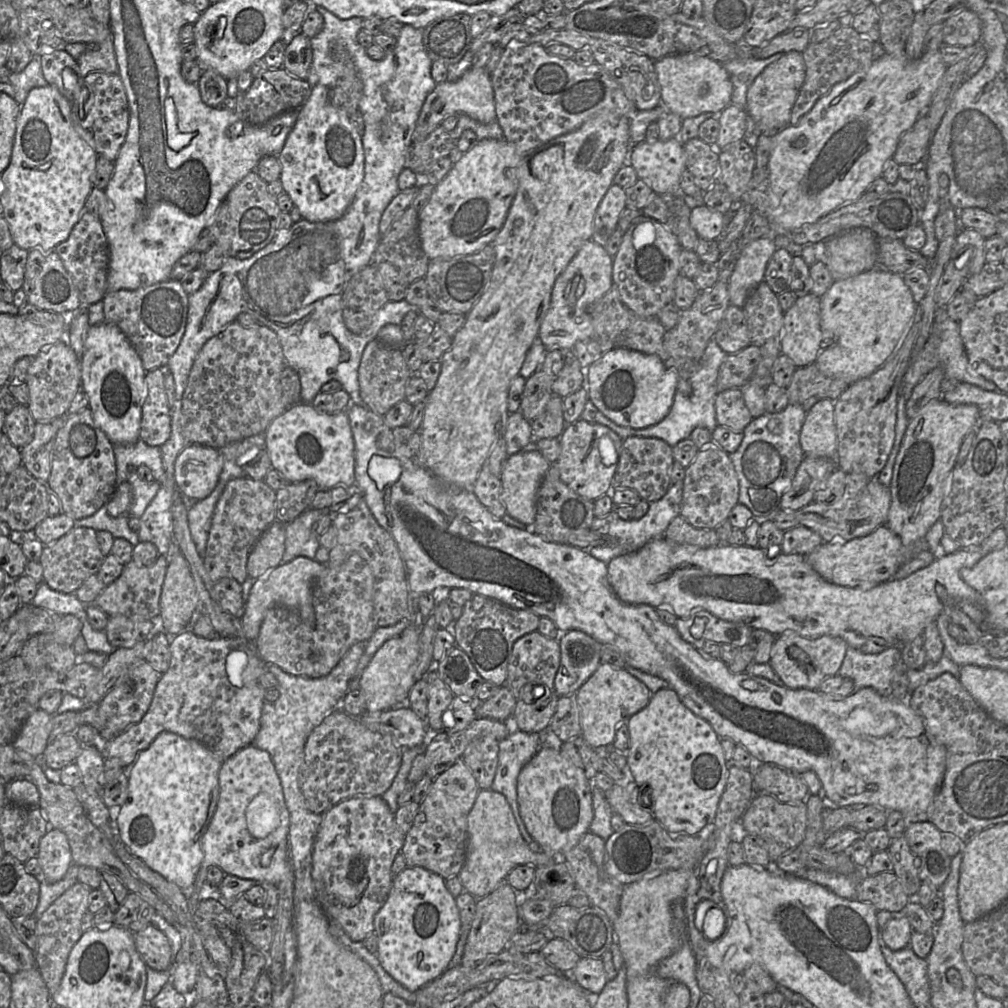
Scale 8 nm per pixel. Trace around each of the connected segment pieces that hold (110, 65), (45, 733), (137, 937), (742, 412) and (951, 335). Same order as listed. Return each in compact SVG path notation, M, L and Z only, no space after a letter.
M112 32L101 43L87 45L89 49L76 60L83 78L96 71L118 73Z
M37 709L25 721L11 744L40 759L49 744L52 716L43 709Z
M151 924L134 933L134 943L147 967L156 971L165 971L173 965L171 946L167 936Z
M740 389L719 392L715 400L716 420L719 426L742 432L753 417Z
M937 308L934 316L934 322L931 328L930 336L924 348L912 359L907 371L903 377L903 383L897 403L897 422L895 427L895 440L885 467L878 474L877 479L885 486L889 486L892 481L894 464L900 450L900 446L905 435L909 418L906 414L906 401L910 397L914 387L934 368L942 367L945 378L955 380L959 383L969 383L976 385L990 392L1002 392L997 385L990 380L979 375L970 365L963 341L960 335L959 322L949 318L945 308Z

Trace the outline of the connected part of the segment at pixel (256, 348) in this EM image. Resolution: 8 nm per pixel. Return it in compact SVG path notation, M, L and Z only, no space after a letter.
M237 321L210 338L197 355L182 398L181 433L188 444L220 449L232 442L263 434L268 425L288 407L283 402L280 376L286 367L278 336L269 327L243 326Z

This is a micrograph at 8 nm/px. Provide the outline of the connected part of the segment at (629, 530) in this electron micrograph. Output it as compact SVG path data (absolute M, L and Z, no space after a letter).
M683 481L672 484L661 499L650 502L647 514L638 520L625 521L616 517L610 524L606 542L603 545L589 549L588 552L596 559L608 564L613 558L635 552L649 541L662 537L671 521L680 515L683 487Z

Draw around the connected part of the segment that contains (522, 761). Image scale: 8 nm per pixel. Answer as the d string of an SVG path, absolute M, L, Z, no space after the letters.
M518 729L512 730L506 738L499 741L498 766L492 785L489 788L490 790L499 792L505 796L506 800L508 801L511 807L513 816L521 833L521 836L533 852L541 852L542 848L529 835L524 825L524 822L522 821L522 818L520 816L517 801L517 778L522 768L532 759L532 757L541 747L541 742L547 742L550 740L553 739L550 738L550 733L548 732L548 730L547 733L526 733Z

